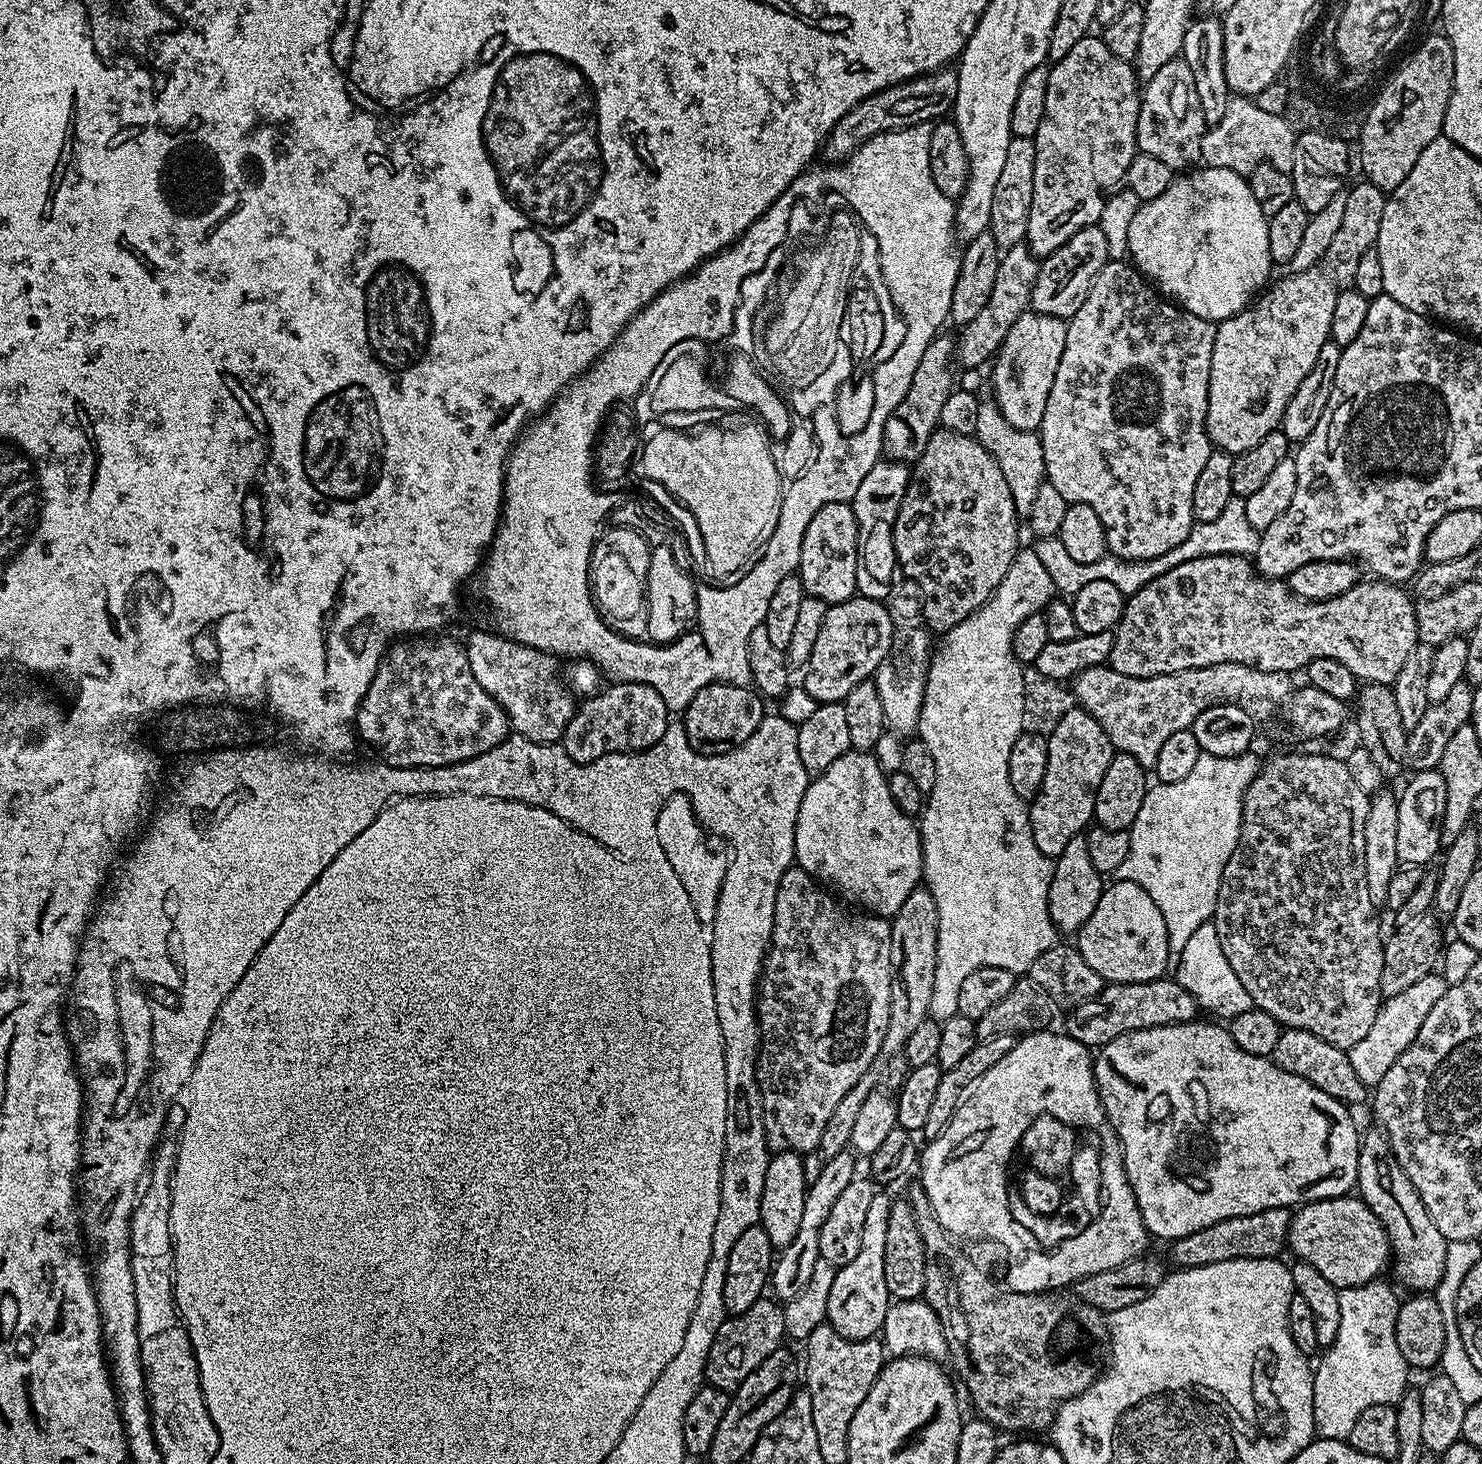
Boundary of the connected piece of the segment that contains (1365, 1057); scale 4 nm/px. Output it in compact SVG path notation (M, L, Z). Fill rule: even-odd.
M1430 974L1426 978L1418 978L1414 986L1406 986L1402 994L1394 994L1381 1003L1378 1018L1374 1018L1374 1026L1370 1026L1366 1038L1347 1049L1350 1066L1354 1066L1354 1074L1358 1074L1358 1078L1362 1078L1364 1084L1375 1086L1382 1082L1386 1070L1390 1070L1390 1066L1394 1066L1394 1062L1398 1062L1401 1054L1412 1045L1414 1038L1418 1038L1418 1030L1422 1030L1426 1014L1434 1010L1438 998L1442 998L1445 987L1443 975Z

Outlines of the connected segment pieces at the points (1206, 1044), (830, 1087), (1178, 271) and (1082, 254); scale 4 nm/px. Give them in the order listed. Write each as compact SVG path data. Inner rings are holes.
M1197 1018L1185 1024L1167 1024L1146 1030L1134 1030L1114 1038L1109 1044L1104 1044L1094 1056L1092 1069L1096 1089L1104 1107L1104 1119L1120 1139L1124 1151L1126 1178L1138 1202L1142 1222L1148 1228L1149 1237L1156 1239L1157 1236L1165 1242L1177 1240L1186 1234L1194 1234L1194 1230L1202 1230L1206 1226L1214 1226L1214 1222L1222 1222L1222 1218L1258 1214L1271 1208L1291 1209L1296 1205L1308 1204L1312 1200L1346 1196L1356 1188L1362 1136L1359 1131L1356 1133L1356 1124L1348 1113L1351 1112L1349 1105L1330 1098L1330 1094L1318 1090L1318 1086L1306 1082L1306 1078L1298 1078L1298 1074L1282 1070L1269 1057L1246 1054L1246 1050L1242 1050L1238 1042L1234 1042L1223 1023L1212 1023L1216 1024L1207 1024L1203 1018Z
M798 866L790 867L782 874L782 882L778 882L778 898L774 902L774 926L772 941L768 943L768 954L764 957L764 967L760 970L760 982L756 993L756 1021L760 1023L760 1057L756 1059L756 1077L760 1083L760 1093L764 1099L764 1125L768 1147L773 1153L798 1152L801 1154L815 1153L820 1147L822 1132L826 1130L826 1122L830 1122L830 1114L838 1107L838 1102L854 1082L866 1074L866 1070L881 1052L880 1047L890 1022L890 990L892 989L892 926L885 917L861 914L852 910L848 913L839 899L828 904L829 893L806 870Z
M1207 166L1177 175L1158 198L1141 203L1138 214L1134 214L1130 222L1128 256L1136 271L1151 282L1161 296L1190 314L1213 322L1247 308L1269 283L1268 271L1274 268L1270 258L1268 217L1262 214L1262 206L1258 206L1247 179L1229 168Z
M1092 224L1089 228L1078 230L1065 244L1058 246L1058 250L1039 261L1040 269L1034 278L1032 290L1031 311L1065 322L1071 320L1074 314L1078 314L1082 302L1086 302L1086 294L1090 294L1090 286L1098 270L1102 270L1108 261L1106 238L1102 235L1100 225Z

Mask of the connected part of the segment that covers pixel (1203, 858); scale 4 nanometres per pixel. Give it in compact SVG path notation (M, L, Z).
M1246 751L1240 756L1218 758L1218 754L1201 752L1197 764L1190 769L1190 774L1186 774L1186 778L1169 784L1156 782L1149 787L1146 798L1142 798L1138 818L1134 818L1132 823L1130 854L1126 854L1126 859L1122 866L1118 866L1114 876L1116 880L1129 880L1142 886L1142 890L1154 898L1154 906L1162 910L1162 922L1166 922L1168 935L1169 969L1175 970L1178 966L1182 949L1194 930L1215 917L1222 870L1230 854L1234 854L1234 846L1240 837L1244 795L1250 782L1254 782L1260 773L1261 757L1252 755L1251 751Z

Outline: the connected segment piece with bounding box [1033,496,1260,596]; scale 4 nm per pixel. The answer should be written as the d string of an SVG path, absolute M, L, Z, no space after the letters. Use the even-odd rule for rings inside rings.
M1232 496L1226 502L1226 508L1222 510L1222 514L1218 514L1217 518L1214 518L1214 522L1195 521L1190 534L1182 542L1152 560L1124 560L1111 554L1105 554L1097 562L1078 563L1067 553L1060 538L1054 536L1039 537L1033 548L1038 554L1038 558L1041 559L1042 566L1049 571L1050 580L1054 582L1057 593L1073 596L1078 590L1082 590L1082 587L1087 583L1106 581L1115 584L1120 593L1129 596L1137 593L1142 586L1148 585L1154 578L1160 577L1167 570L1181 565L1182 562L1192 561L1194 558L1217 556L1218 554L1254 556L1258 550L1260 533L1254 530L1250 522L1247 521L1245 502L1245 497Z

